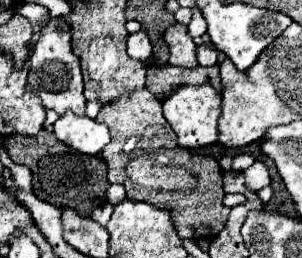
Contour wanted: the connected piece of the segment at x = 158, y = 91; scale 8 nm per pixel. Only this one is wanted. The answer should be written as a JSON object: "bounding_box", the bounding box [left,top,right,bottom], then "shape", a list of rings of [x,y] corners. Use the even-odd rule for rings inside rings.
{"bounding_box":[147,65,221,99],"shape":[[[163,65],[163,67],[149,67],[147,69],[147,89],[155,93],[159,99],[167,97],[175,87],[179,85],[199,85],[199,83],[211,83],[217,91],[221,91],[221,77],[219,77],[219,67],[193,67],[193,69],[183,69],[183,67],[173,67],[173,65]]]}

